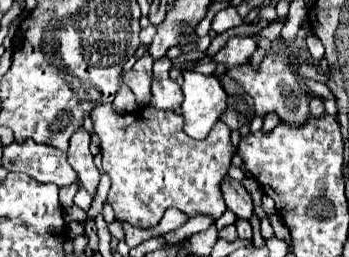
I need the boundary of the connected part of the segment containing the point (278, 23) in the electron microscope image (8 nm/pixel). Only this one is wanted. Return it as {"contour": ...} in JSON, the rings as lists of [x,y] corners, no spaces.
{"contour":[[[277,18],[277,20],[273,20],[269,26],[265,26],[257,36],[265,36],[265,38],[269,38],[269,40],[275,40],[275,38],[281,36],[281,30],[283,30],[285,22],[287,22],[287,18]]]}

